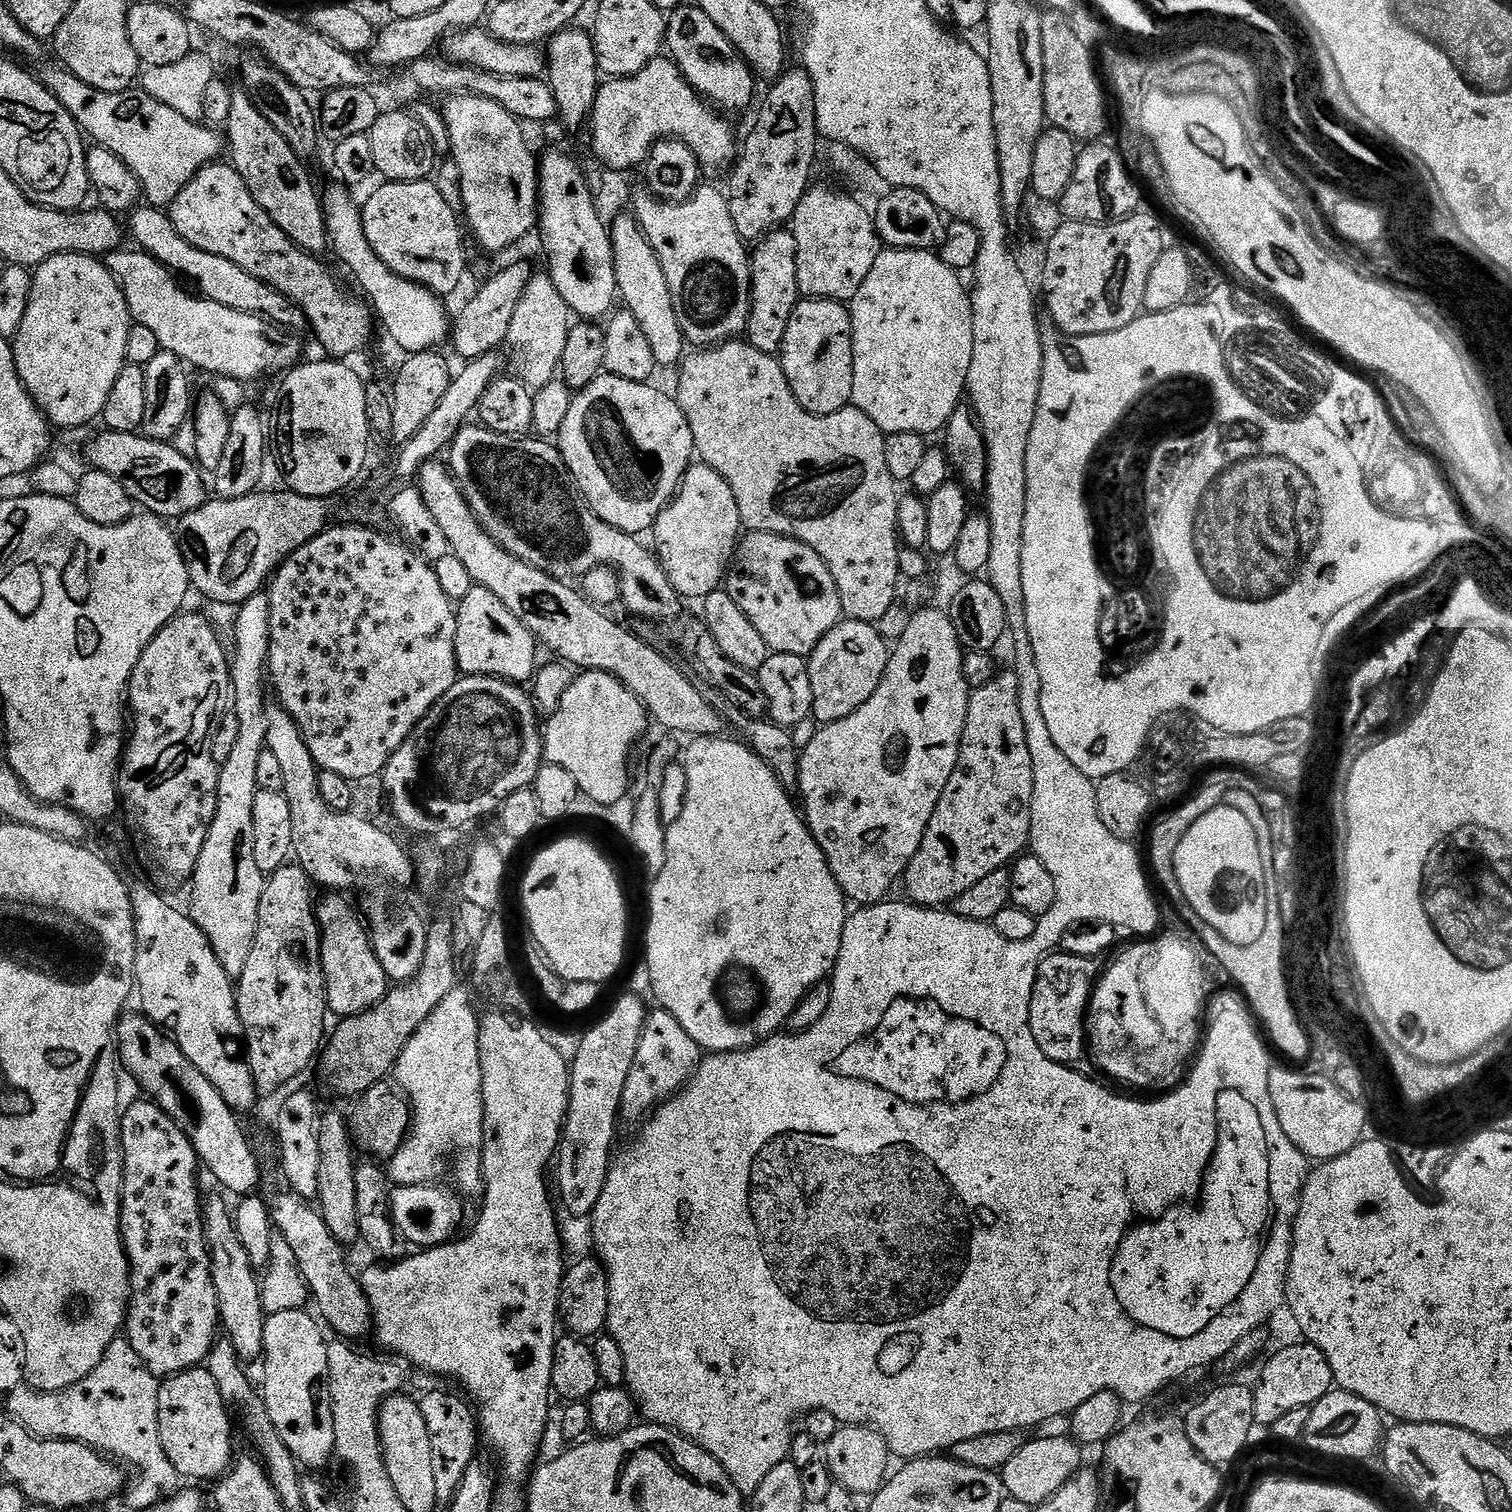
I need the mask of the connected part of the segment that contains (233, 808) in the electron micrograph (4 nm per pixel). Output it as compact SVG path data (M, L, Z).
M267 591L257 592L246 603L239 605L235 612L236 625L232 628L232 644L230 640L230 711L238 718L238 743L234 745L230 758L226 758L226 762L219 765L220 777L214 822L210 822L206 842L202 842L202 854L198 854L196 869L192 871L190 881L192 905L186 908L188 916L209 939L214 954L233 982L239 981L242 970L250 959L250 950L254 947L254 934L258 930L258 902L262 902L262 890L266 879L266 873L258 870L258 862L254 862L254 798L259 789L258 758L268 747L266 742L268 704L266 699L264 700L270 646L270 602Z

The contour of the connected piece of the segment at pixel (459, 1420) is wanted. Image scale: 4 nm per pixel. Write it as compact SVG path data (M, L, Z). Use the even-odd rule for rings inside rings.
M443 1388L423 1391L421 1397L418 1406L422 1410L430 1437L436 1496L439 1503L448 1504L461 1485L466 1470L475 1461L474 1452L480 1446L478 1418L470 1404L468 1406L462 1399Z

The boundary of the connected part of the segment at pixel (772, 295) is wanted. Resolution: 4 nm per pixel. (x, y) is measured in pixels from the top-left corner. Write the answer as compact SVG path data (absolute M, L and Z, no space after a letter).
M777 230L768 233L751 249L750 259L752 301L748 314L746 340L754 346L754 350L762 350L762 354L776 356L782 346L782 338L786 338L786 325L790 323L790 314L794 314L794 306L797 300L801 299L796 243L791 231Z

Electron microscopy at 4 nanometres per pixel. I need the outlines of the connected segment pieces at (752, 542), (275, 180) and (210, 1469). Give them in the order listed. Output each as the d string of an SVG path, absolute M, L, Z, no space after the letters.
M754 532L745 535L739 541L735 555L731 560L731 565L727 570L726 590L730 594L730 598L734 598L734 602L738 602L738 607L742 610L742 614L746 614L746 618L750 618L750 622L754 622L754 627L758 630L758 634L762 634L762 638L766 638L766 646L772 652L794 654L795 656L807 658L812 655L812 652L818 646L818 642L822 642L822 638L827 632L835 624L841 623L842 620L838 590L834 586L834 578L830 578L830 570L826 566L826 562L822 562L822 558L818 558L818 554L814 554L814 550L810 550L810 546L806 546L797 540L791 540L788 536L775 536L769 532Z
M233 91L226 131L226 152L232 155L230 163L242 182L246 182L246 190L254 194L254 202L270 214L274 226L278 226L278 230L282 230L282 234L303 252L327 253L330 245L321 193L316 193L316 184L304 169L307 168L305 161L294 154L286 139L259 112L247 91Z
M207 1367L188 1368L174 1373L161 1383L158 1394L158 1434L162 1442L162 1450L166 1450L166 1458L170 1458L170 1466L174 1466L177 1477L189 1476L189 1481L213 1481L228 1471L233 1459L232 1452L232 1420L228 1417L229 1405L218 1390L218 1382L209 1374Z

